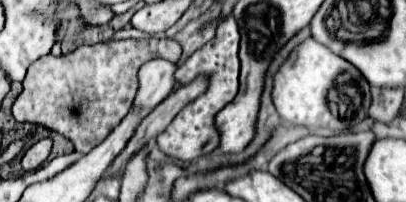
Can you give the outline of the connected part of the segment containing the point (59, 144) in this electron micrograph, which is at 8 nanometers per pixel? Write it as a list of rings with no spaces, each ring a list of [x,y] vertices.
[[[51,133],[51,139],[53,139],[51,155],[63,155],[63,153],[71,153],[73,151],[73,143],[69,143],[69,139],[65,139],[61,135],[55,135],[55,133]]]

